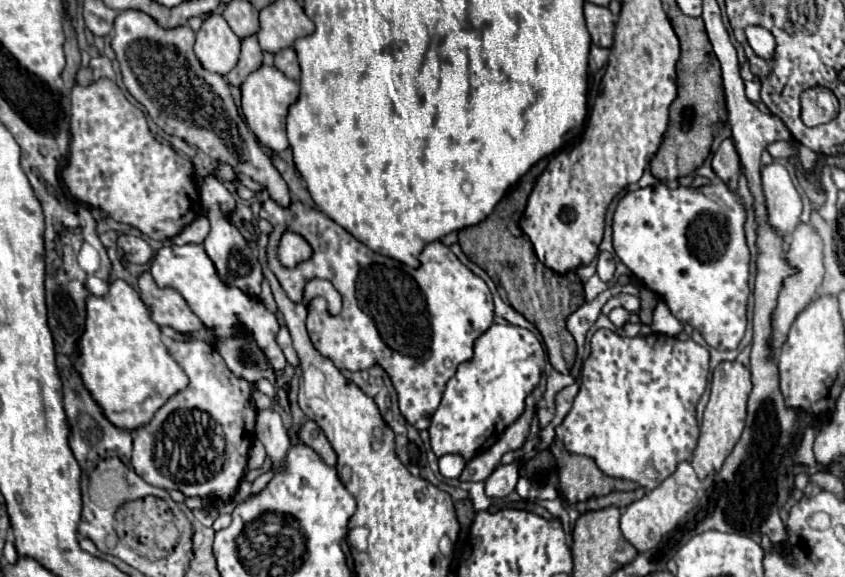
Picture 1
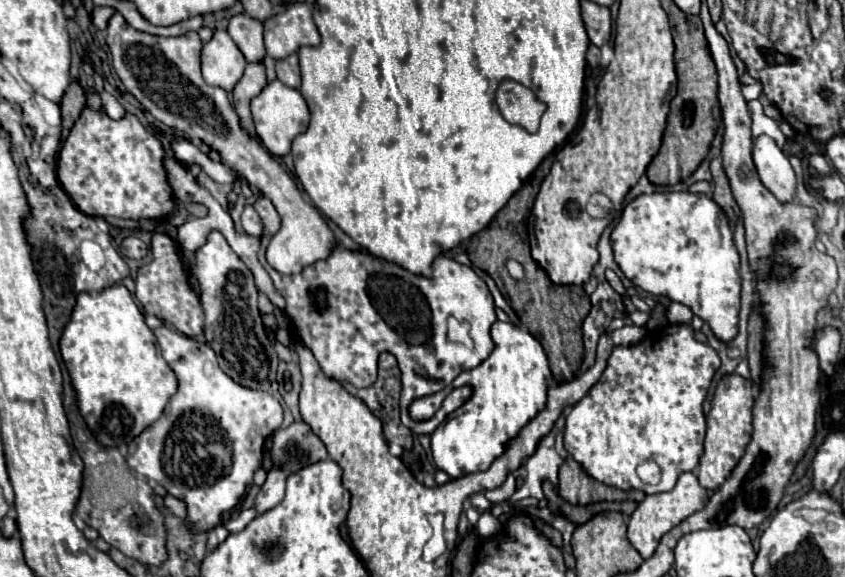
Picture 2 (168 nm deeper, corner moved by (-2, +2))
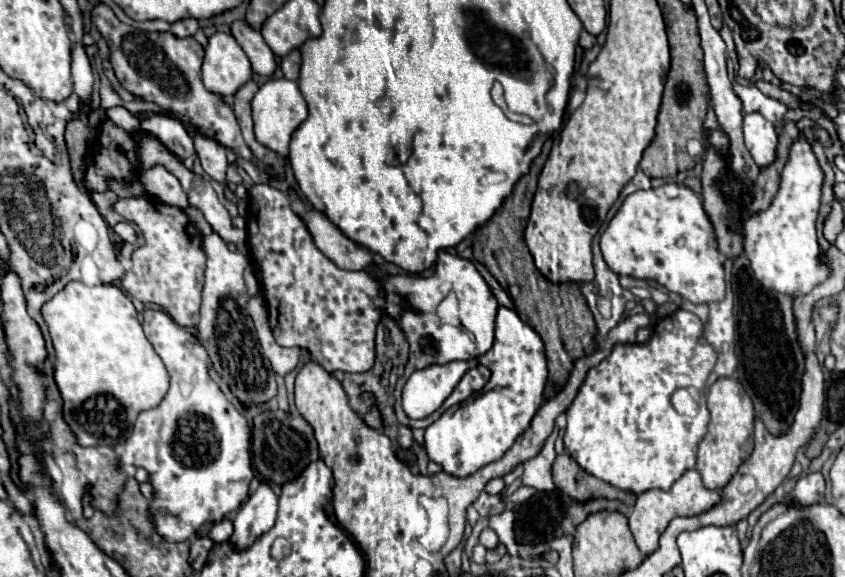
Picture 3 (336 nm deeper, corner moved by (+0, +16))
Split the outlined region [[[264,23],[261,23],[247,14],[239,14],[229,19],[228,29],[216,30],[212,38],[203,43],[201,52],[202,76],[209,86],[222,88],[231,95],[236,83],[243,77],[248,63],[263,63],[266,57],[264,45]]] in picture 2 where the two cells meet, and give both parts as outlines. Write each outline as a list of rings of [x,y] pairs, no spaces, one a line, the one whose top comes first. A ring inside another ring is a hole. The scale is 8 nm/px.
[[[239,14],[229,19],[227,33],[241,50],[247,63],[263,63],[266,57],[264,45],[264,23],[261,23],[247,14]]]
[[[222,29],[214,31],[212,38],[203,43],[200,59],[205,82],[230,95],[248,64],[229,33]]]

